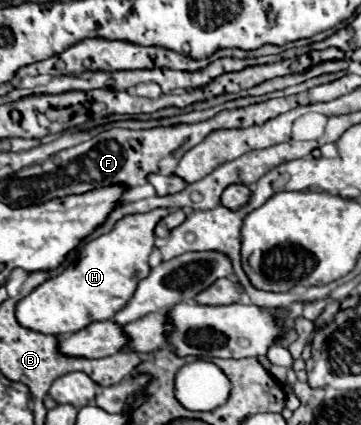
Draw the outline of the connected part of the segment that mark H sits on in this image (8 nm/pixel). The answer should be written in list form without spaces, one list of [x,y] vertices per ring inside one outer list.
[[[156,208],[146,214],[124,216],[112,232],[90,240],[74,266],[40,284],[32,294],[16,306],[16,318],[24,328],[42,334],[74,334],[96,320],[110,320],[118,314],[136,292],[136,284],[148,276],[148,256],[154,248],[154,228],[168,214],[166,208]]]

